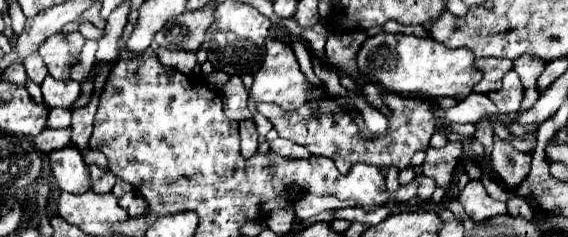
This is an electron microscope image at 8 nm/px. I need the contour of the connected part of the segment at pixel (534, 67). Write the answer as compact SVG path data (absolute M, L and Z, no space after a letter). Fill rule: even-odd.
M528 55L514 59L514 71L518 73L518 77L524 85L524 99L522 99L522 107L520 107L522 113L524 113L524 109L532 107L532 103L536 103L540 97L540 91L536 89L536 81L538 81L540 73L544 71L544 65L546 65L544 61L540 61L536 57L528 57Z

